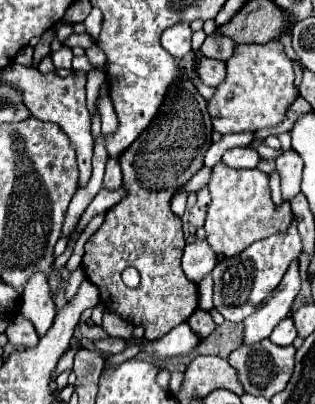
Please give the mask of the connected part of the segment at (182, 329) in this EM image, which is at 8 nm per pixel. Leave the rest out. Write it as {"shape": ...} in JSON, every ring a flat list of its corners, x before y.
{"shape":[[180,323,170,333,166,333,162,339,156,339,156,341,138,339,136,343,140,345,144,355,154,357,154,359,166,359,166,357,176,357,176,355,188,355,190,351,196,349,200,339,188,327,188,323]]}

